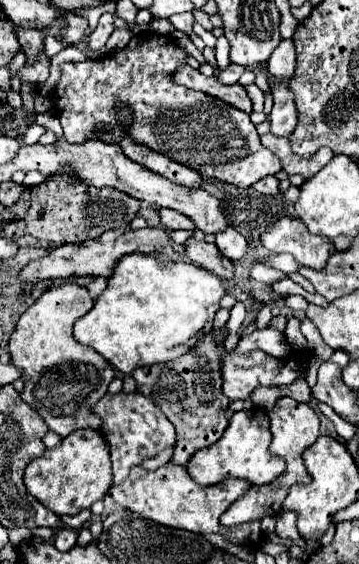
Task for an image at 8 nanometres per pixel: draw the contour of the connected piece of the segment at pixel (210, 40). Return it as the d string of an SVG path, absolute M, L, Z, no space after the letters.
M194 22L193 24L193 31L204 41L207 47L210 47L210 48L215 47L217 38L213 35L211 31L206 30L197 22Z

